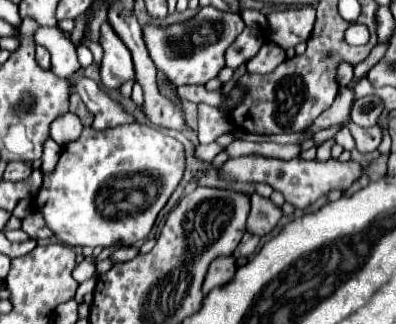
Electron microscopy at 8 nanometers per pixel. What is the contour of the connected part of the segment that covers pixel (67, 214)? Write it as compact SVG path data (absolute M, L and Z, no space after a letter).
M126 124L104 130L84 126L80 138L68 142L62 148L54 172L44 174L42 188L34 196L32 208L44 216L46 226L66 246L106 248L114 242L122 242L122 246L132 246L134 242L144 240L150 234L150 228L158 212L164 208L170 194L182 180L182 172L184 172L184 146L152 126Z

